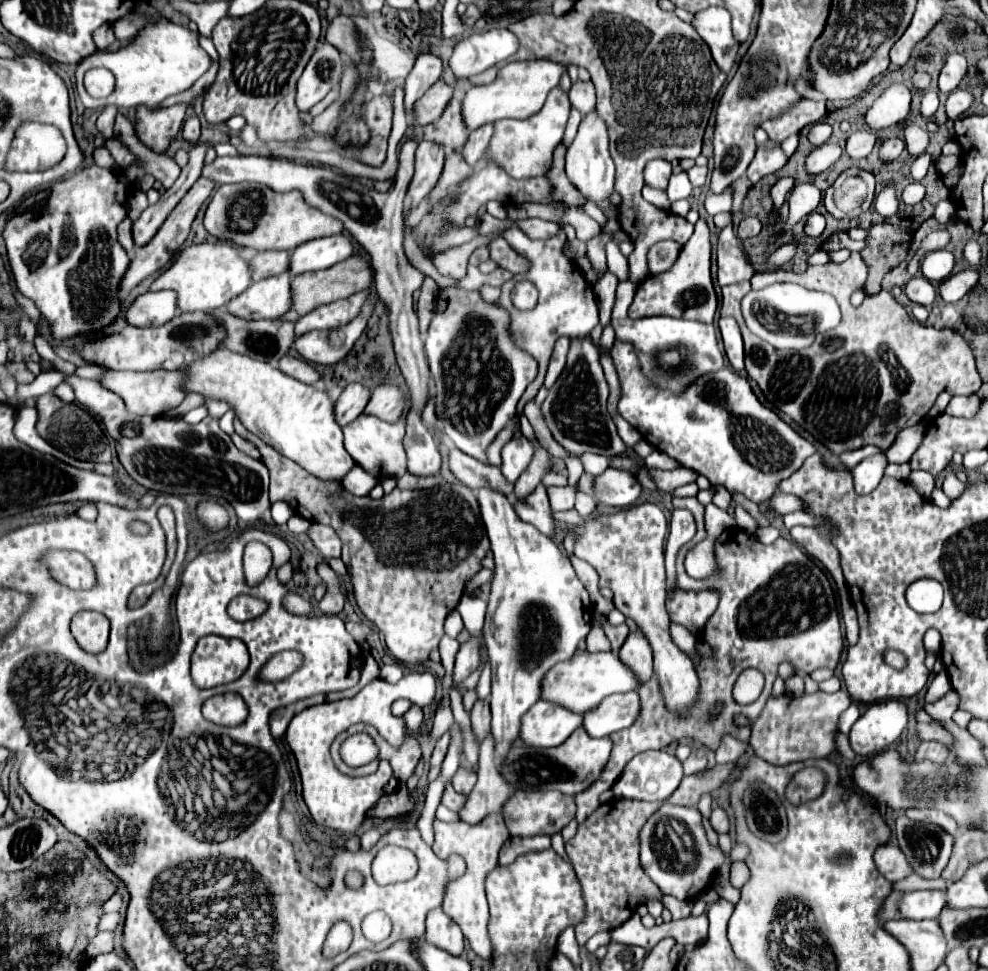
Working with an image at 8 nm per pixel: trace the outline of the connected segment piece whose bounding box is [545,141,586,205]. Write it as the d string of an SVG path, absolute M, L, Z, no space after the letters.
M563 142L557 146L553 154L551 169L545 173L545 177L551 181L553 187L553 199L555 201L565 201L565 203L573 203L573 205L583 205L586 203L585 197L579 195L579 191L575 191L575 187L569 183L565 172L565 154L566 148Z

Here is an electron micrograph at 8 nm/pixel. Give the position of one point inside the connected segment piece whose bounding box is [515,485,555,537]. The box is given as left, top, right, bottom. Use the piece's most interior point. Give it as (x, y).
(536, 512)

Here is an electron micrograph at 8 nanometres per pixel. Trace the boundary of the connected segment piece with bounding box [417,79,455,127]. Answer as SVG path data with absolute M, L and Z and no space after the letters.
M439 79L423 95L423 99L419 99L419 103L417 103L417 123L421 127L425 127L429 123L435 123L443 115L445 107L449 105L449 101L453 97L453 91L455 89L451 85L447 85L443 79Z

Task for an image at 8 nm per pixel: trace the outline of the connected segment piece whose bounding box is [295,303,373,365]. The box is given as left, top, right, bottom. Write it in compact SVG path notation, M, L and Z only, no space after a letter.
M367 303L363 307L363 313L343 329L337 331L311 331L303 337L295 339L295 349L303 359L309 363L319 363L319 365L333 365L339 363L353 347L353 343L359 339L363 333L367 319L371 317L373 303Z

